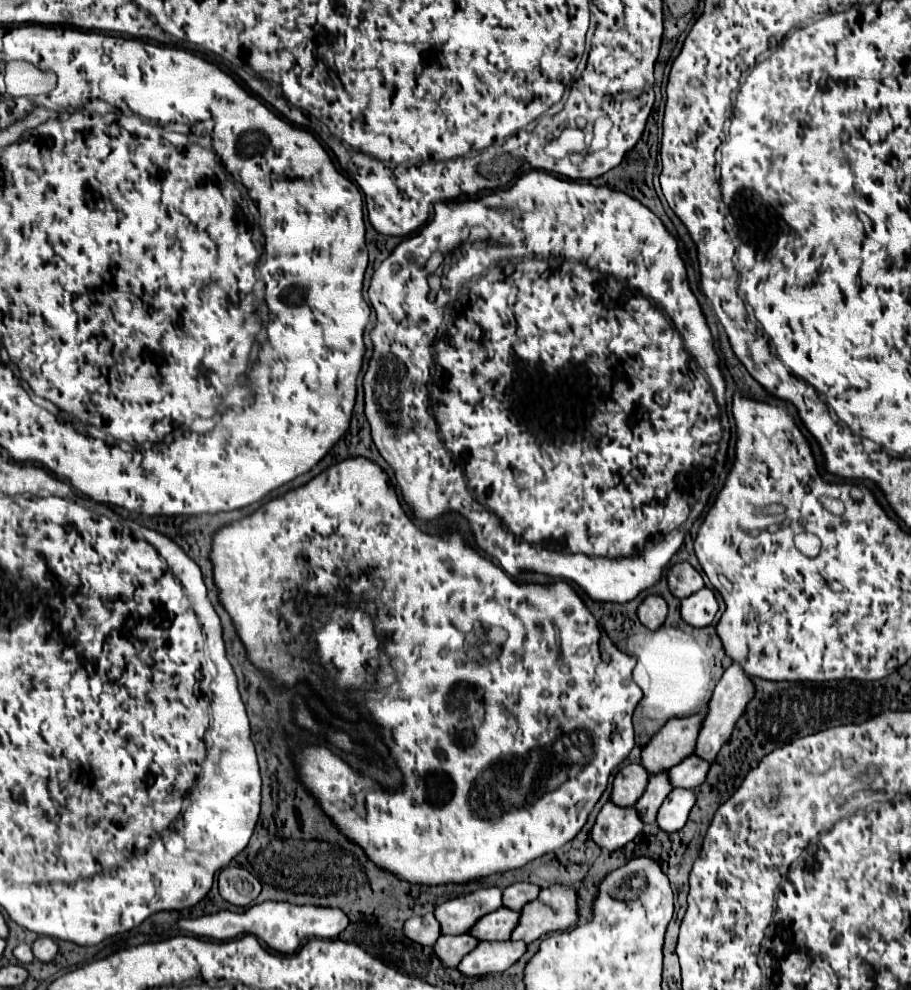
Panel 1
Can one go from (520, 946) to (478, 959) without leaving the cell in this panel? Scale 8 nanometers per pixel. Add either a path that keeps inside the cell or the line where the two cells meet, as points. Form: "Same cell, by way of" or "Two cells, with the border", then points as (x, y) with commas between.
Same cell, by way of (501, 957)

